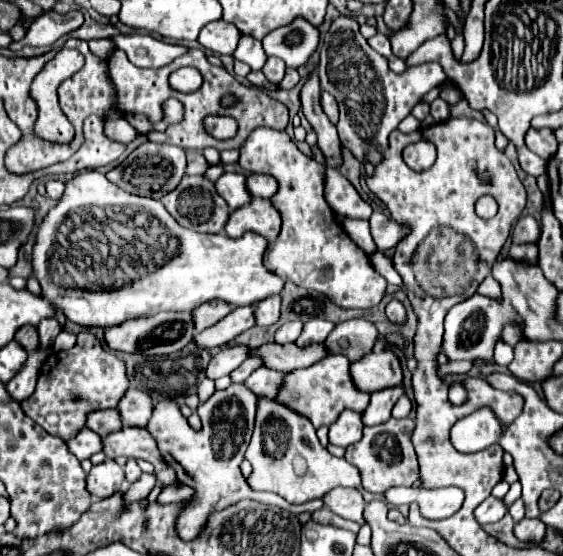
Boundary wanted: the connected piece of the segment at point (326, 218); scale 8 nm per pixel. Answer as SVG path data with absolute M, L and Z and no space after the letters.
M266 126L254 128L250 132L246 144L240 148L238 164L246 172L268 174L268 176L274 176L278 180L278 192L270 200L282 216L282 230L280 230L276 242L266 250L266 256L264 256L270 272L274 272L276 276L280 276L284 280L298 284L300 288L322 292L324 296L330 298L330 302L334 302L340 308L366 310L366 308L376 306L382 300L384 290L386 290L386 280L372 268L366 252L360 246L356 246L356 242L344 232L342 224L338 222L338 216L334 214L334 210L330 210L328 202L324 200L326 164L320 164L320 162L304 156L286 132L266 128Z

